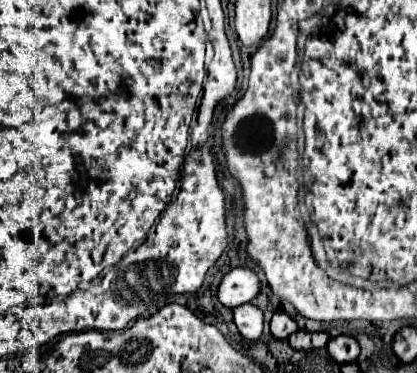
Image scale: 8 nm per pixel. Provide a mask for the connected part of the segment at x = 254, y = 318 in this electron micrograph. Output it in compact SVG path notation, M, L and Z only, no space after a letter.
M245 303L233 309L233 321L245 339L257 341L263 333L263 311L253 303Z

